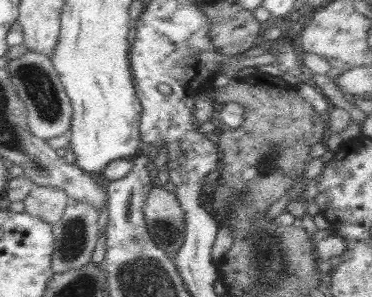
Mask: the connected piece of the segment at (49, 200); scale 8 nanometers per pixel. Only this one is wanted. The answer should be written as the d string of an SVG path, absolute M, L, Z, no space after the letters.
M32 185L29 194L22 201L25 212L45 220L49 225L61 220L69 195L61 189L52 186Z

